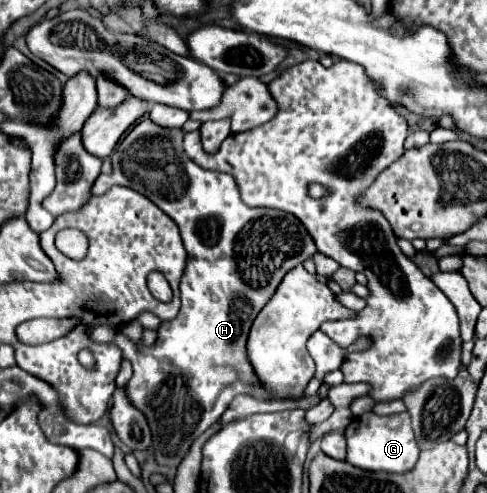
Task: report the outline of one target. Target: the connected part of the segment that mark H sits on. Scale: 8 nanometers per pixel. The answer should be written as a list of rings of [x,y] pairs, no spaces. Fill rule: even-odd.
[[[149,115],[129,131],[129,135],[115,147],[111,155],[113,171],[107,177],[99,177],[93,187],[93,195],[105,193],[113,185],[131,187],[149,197],[161,211],[165,211],[181,229],[181,239],[187,249],[187,269],[181,279],[181,311],[171,321],[161,321],[157,329],[157,341],[153,345],[133,343],[129,337],[111,325],[97,325],[91,329],[91,341],[119,345],[123,357],[133,365],[133,377],[127,383],[127,395],[135,407],[143,409],[149,427],[153,431],[153,455],[159,465],[177,467],[187,455],[191,443],[211,423],[215,423],[227,409],[235,395],[253,395],[257,399],[269,399],[271,395],[259,387],[253,369],[245,355],[245,343],[253,319],[265,307],[275,293],[277,285],[289,269],[301,265],[315,255],[317,247],[305,225],[291,213],[279,209],[247,207],[241,201],[235,179],[227,173],[207,171],[193,163],[183,151],[183,129],[167,129],[155,125]]]

